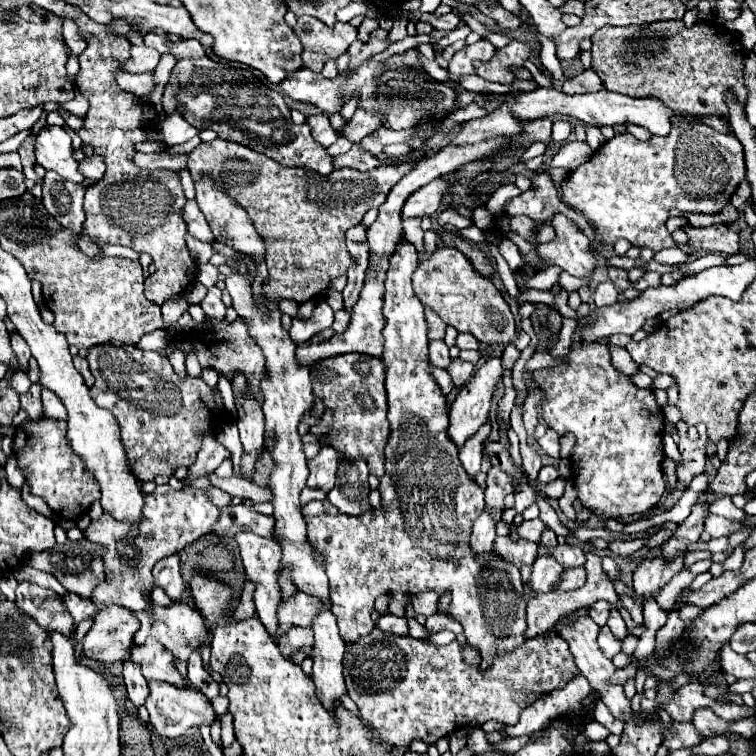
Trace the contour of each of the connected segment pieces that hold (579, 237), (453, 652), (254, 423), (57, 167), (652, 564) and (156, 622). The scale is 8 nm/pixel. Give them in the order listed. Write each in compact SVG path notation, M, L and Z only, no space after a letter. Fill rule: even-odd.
M555 214L551 224L555 228L555 240L547 244L534 244L539 258L545 264L559 266L561 270L577 278L593 274L597 260L589 252L591 240L583 232L579 232L579 228L565 214Z
M373 628L367 636L347 646L343 676L347 694L357 704L361 720L375 728L383 742L395 748L409 748L415 738L433 744L441 736L449 736L469 724L483 724L487 720L505 726L517 724L525 706L563 688L579 674L573 654L555 630L529 638L519 648L495 656L485 672L479 670L479 664L481 654L469 644L453 640L447 646L435 646Z
M235 376L233 384L233 394L235 394L235 404L237 404L237 426L241 434L241 444L243 444L243 456L241 456L241 476L253 482L253 472L255 472L255 462L259 458L259 452L263 448L263 412L261 404L251 400L247 396L245 388L247 380L245 376Z
M61 126L39 130L35 140L35 158L45 170L61 174L63 180L83 182L85 176L79 170L79 162L73 158L71 136Z
M679 552L675 554L673 560L665 560L663 556L657 556L657 558L649 558L643 564L639 564L633 570L633 588L637 592L635 600L643 602L645 596L657 596L659 590L675 574L683 570L683 562L685 562L685 554Z
M173 602L173 604L167 606L167 608L165 608L165 606L151 604L151 610L149 610L149 612L145 610L145 612L135 614L135 616L137 616L137 620L141 622L141 628L137 630L137 634L135 634L135 638L133 638L135 644L141 644L141 640L145 640L147 636L153 636L153 638L157 638L169 652L173 652L175 658L179 658L179 660L183 660L183 662L187 662L187 660L189 660L189 654L193 652L193 648L187 646L187 642L189 642L191 638L201 638L203 644L209 642L209 638L207 638L207 628L205 628L203 618L199 616L197 610L193 610L191 606L187 606L185 602Z

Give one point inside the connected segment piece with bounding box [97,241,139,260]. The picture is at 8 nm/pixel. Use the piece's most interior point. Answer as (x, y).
(107, 250)

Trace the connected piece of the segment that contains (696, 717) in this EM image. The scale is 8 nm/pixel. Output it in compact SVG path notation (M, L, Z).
M699 708L695 714L693 714L693 720L695 724L695 730L701 732L701 738L713 738L713 736L721 736L729 722L719 718L711 708Z

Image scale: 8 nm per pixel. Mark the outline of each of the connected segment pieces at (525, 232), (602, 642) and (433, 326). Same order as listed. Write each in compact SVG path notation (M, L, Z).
M511 216L511 228L525 240L535 238L535 222L527 216Z
M607 625L600 628L598 636L598 646L607 656L607 658L612 659L612 657L614 657L621 651L621 641L614 637Z
M425 308L425 318L427 318L427 324L429 324L429 338L431 340L443 340L445 338L445 322L429 308Z

